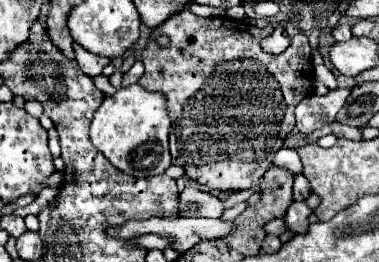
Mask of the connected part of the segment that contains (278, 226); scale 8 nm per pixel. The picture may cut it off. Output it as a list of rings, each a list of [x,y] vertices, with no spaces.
[[[275,218],[275,220],[267,222],[267,224],[265,224],[265,232],[277,236],[281,242],[289,242],[289,240],[293,238],[293,234],[289,234],[289,230],[285,228],[285,222],[283,222],[281,218]]]

